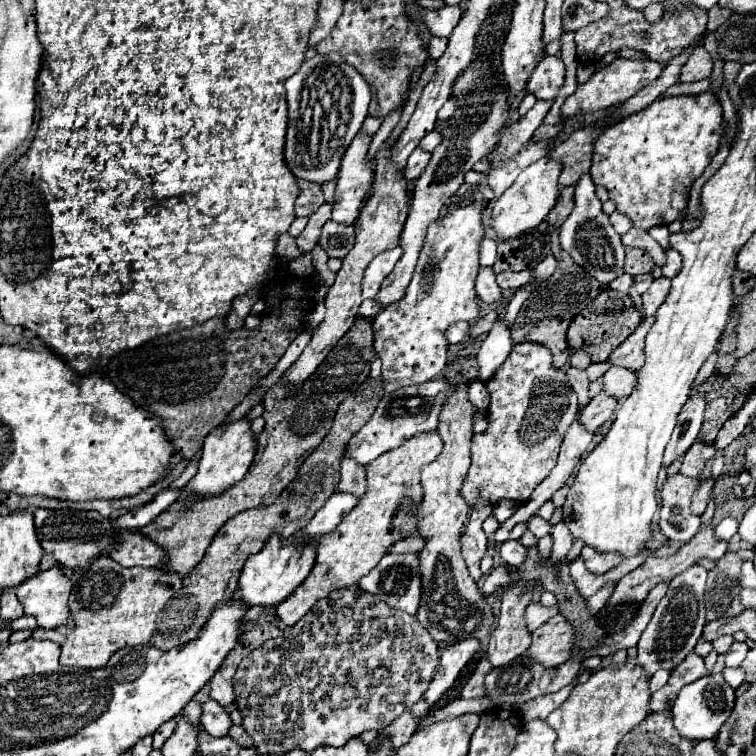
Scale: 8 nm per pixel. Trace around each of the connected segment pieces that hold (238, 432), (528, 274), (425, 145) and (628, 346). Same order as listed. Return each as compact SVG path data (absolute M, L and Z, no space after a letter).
M236 420L228 426L220 426L216 430L212 430L206 440L204 440L204 448L202 448L202 460L198 466L196 476L186 484L186 492L196 494L196 496L218 496L224 490L228 490L230 486L234 486L236 482L240 482L244 478L244 474L248 472L252 460L254 460L254 452L256 452L256 440L250 432L250 422L244 420Z
M522 270L522 272L500 272L498 284L502 290L518 290L520 286L528 284L534 278L534 270Z
M432 130L432 132L428 132L428 134L418 142L418 148L430 152L430 150L436 150L436 146L440 146L440 142L442 142L442 134L436 132L436 130Z
M654 316L644 318L644 320L640 322L640 326L634 330L634 334L628 336L628 338L624 340L624 344L620 344L620 346L610 354L608 364L624 366L624 368L628 368L628 370L632 370L632 372L640 370L642 364L644 364L644 338L646 338L652 322L654 322Z

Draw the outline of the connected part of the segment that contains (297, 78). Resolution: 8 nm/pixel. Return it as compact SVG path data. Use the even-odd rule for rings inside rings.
M312 52L302 68L286 80L288 132L284 158L296 178L326 182L336 178L340 160L358 134L370 104L370 88L358 70L352 70L340 54Z

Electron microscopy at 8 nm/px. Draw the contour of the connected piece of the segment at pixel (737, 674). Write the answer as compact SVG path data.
M724 668L722 676L732 688L738 688L744 682L744 670L742 668Z

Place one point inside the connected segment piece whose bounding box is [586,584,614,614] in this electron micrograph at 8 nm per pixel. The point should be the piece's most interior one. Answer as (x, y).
(596, 602)

